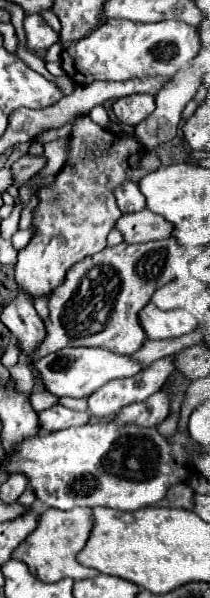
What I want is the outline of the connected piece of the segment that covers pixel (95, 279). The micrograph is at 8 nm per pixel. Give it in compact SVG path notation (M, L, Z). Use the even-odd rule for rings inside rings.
M170 239L148 241L148 243L140 243L140 245L120 243L116 247L104 247L100 253L94 253L94 255L82 259L80 263L76 263L74 267L70 267L70 271L64 277L64 283L60 287L56 287L50 295L50 301L48 301L50 315L44 321L46 337L32 351L30 359L32 361L42 359L48 353L60 351L64 347L104 347L118 355L132 355L134 351L138 351L146 339L138 313L148 305L148 301L152 299L156 289L160 289L162 285L166 285L168 281L174 279L174 271L168 263L168 245L170 243L172 243Z

